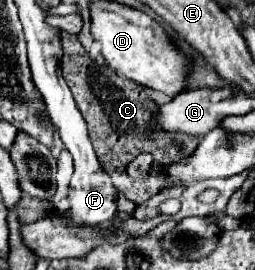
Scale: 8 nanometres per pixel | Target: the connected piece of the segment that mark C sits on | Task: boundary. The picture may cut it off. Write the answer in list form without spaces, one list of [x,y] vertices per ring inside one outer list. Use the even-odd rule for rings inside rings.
[[[62,33],[62,39],[64,39],[62,73],[64,73],[64,79],[66,79],[70,91],[76,99],[80,113],[84,115],[84,121],[88,123],[88,135],[90,135],[90,141],[92,141],[94,151],[98,155],[98,161],[108,171],[110,177],[122,175],[124,181],[120,183],[118,191],[122,191],[130,201],[140,205],[150,195],[154,195],[158,189],[168,187],[172,183],[160,175],[160,177],[156,177],[152,189],[124,189],[128,185],[126,163],[130,163],[138,153],[146,151],[146,153],[154,153],[154,163],[158,165],[158,169],[162,169],[170,163],[176,163],[176,161],[188,157],[198,147],[200,139],[192,137],[192,135],[182,135],[182,133],[178,133],[178,135],[156,133],[152,137],[146,137],[144,127],[154,117],[154,111],[156,111],[154,101],[150,97],[146,97],[146,93],[134,81],[116,75],[108,67],[104,67],[104,69],[96,67],[74,35]]]

